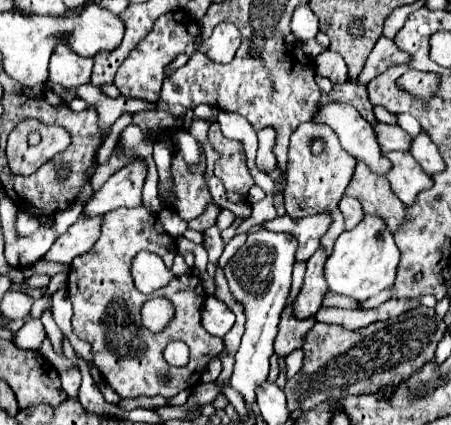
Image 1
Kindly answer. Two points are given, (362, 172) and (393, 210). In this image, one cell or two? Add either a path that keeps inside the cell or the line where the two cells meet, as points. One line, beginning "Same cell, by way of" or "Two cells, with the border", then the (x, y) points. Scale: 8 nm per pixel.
Same cell, by way of (379, 195)

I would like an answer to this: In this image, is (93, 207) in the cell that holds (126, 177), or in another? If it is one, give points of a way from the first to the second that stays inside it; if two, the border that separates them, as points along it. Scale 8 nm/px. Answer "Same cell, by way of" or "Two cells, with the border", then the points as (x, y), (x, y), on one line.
Same cell, by way of (112, 189)

